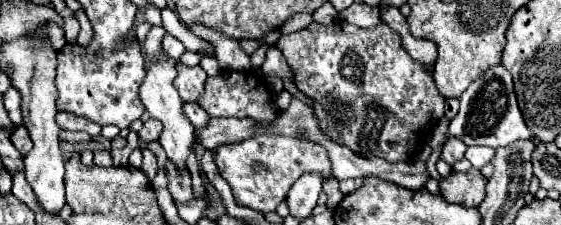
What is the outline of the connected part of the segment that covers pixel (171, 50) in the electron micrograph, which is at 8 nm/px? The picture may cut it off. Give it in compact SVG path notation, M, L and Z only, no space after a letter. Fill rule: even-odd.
M167 34L167 36L163 38L163 48L165 48L167 56L171 56L171 58L175 58L175 60L179 60L181 54L185 52L183 42L179 42L179 40L177 40L175 36L171 36L171 34Z

